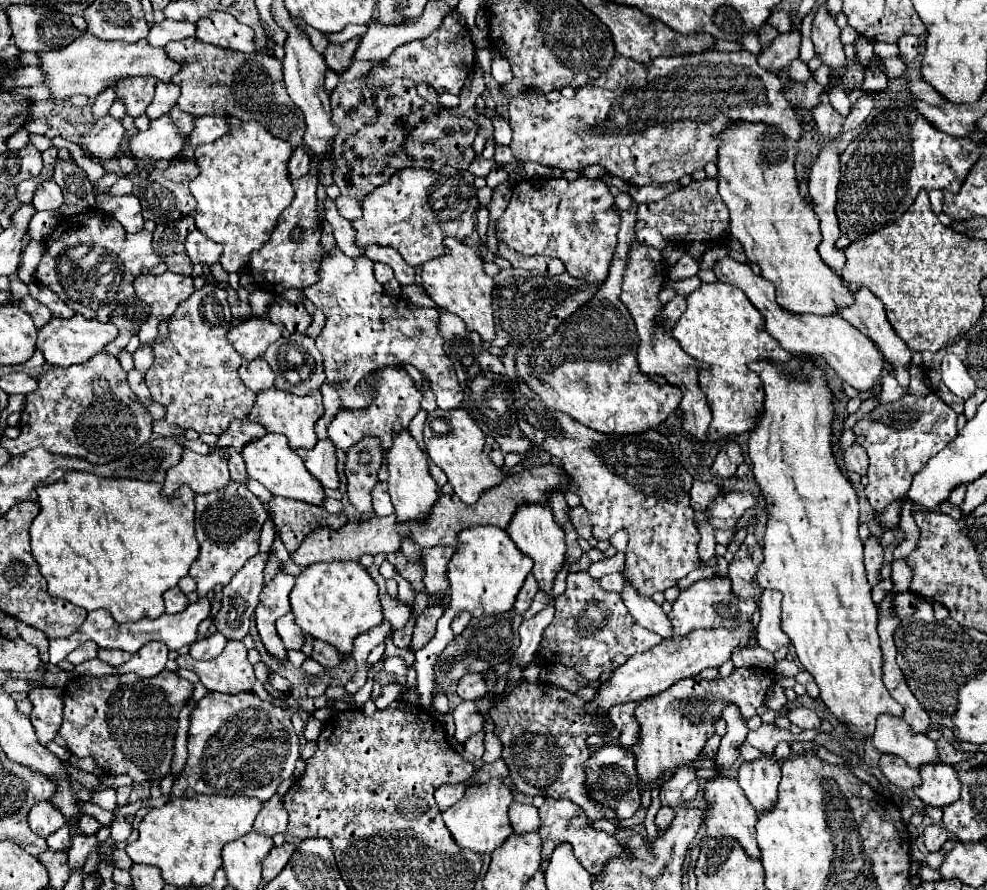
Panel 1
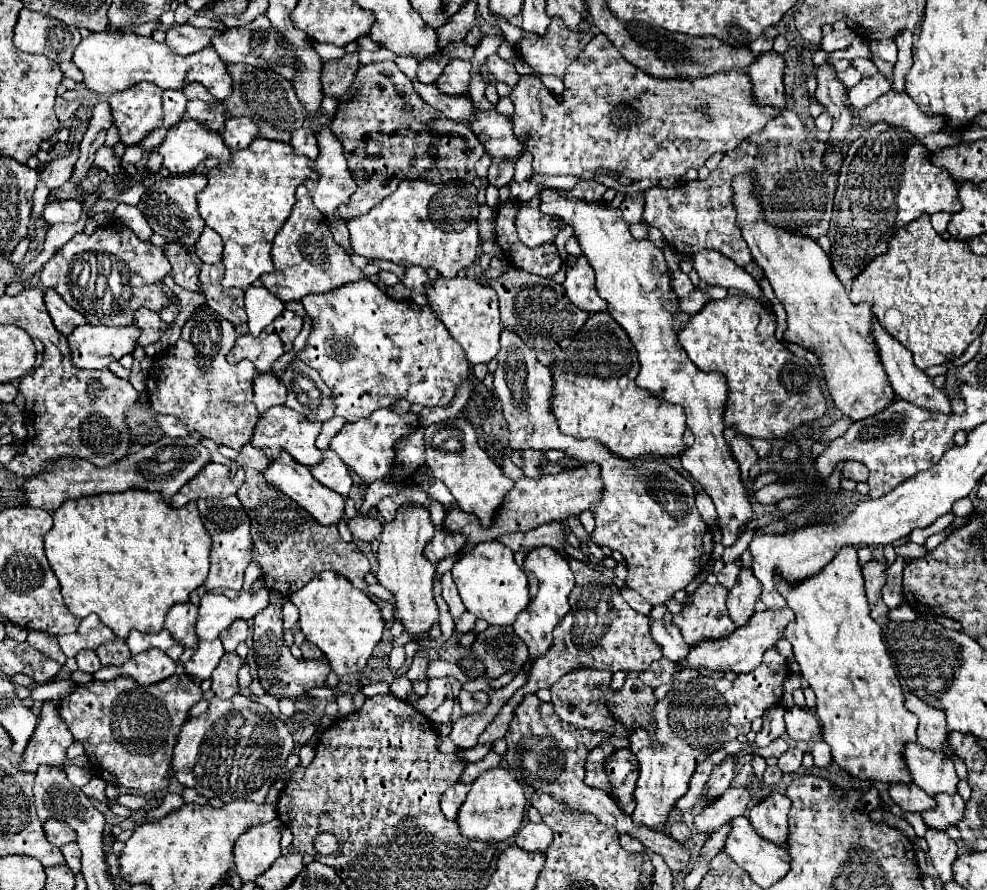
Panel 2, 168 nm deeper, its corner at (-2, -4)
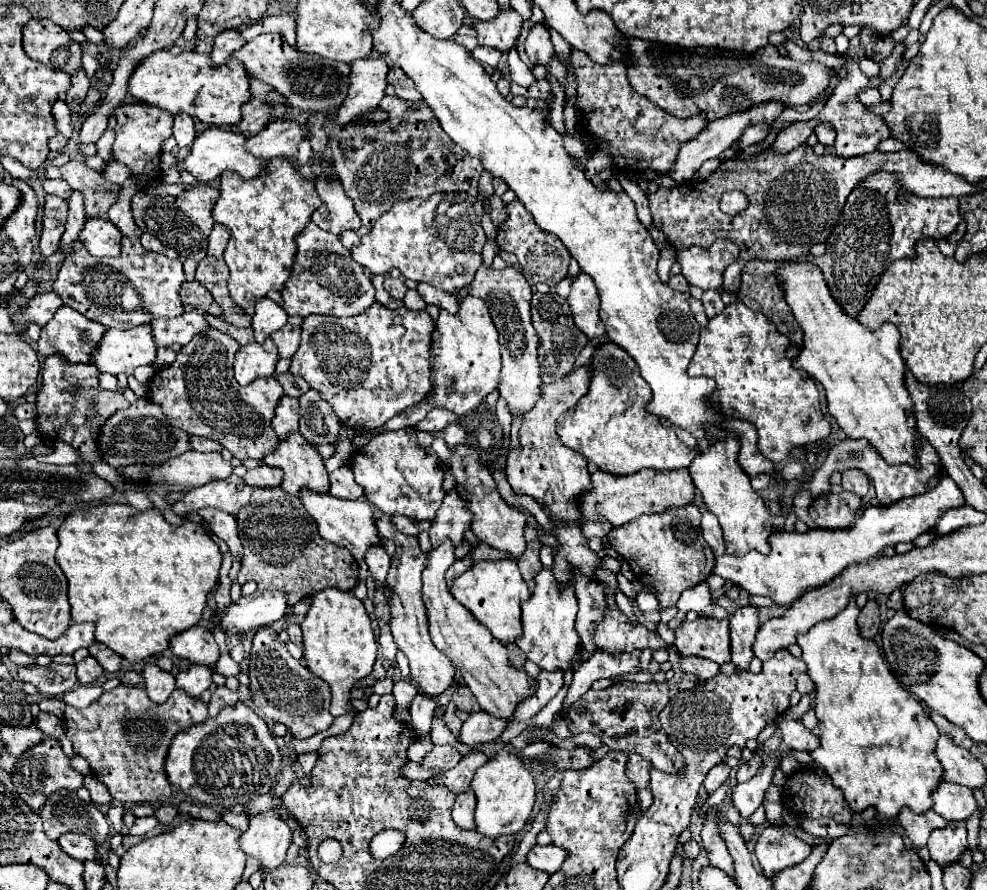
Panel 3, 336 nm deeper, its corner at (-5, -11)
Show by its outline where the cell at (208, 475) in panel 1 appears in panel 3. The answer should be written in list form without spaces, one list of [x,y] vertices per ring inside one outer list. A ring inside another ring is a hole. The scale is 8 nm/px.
[[[232,474],[224,480],[212,480],[200,488],[192,488],[192,492],[186,492],[184,498],[180,498],[172,506],[172,510],[178,516],[184,516],[190,510],[216,508],[236,516],[238,510],[244,504],[248,504],[250,494],[252,494],[252,486],[246,484],[244,478]]]

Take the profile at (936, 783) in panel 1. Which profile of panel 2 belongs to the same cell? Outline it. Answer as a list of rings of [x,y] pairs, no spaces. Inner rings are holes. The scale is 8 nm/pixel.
[[[943,793],[937,797],[937,809],[925,811],[921,813],[921,817],[927,827],[937,831],[947,831],[949,827],[955,827],[961,821],[963,809],[965,809],[965,801],[959,797],[959,793],[957,795]]]

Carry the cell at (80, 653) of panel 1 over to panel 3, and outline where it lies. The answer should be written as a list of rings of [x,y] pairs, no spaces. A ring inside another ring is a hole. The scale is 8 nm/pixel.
[[[86,656],[80,664],[76,664],[76,668],[78,668],[76,676],[78,676],[80,684],[92,684],[94,680],[98,680],[104,674],[102,666],[92,656]]]

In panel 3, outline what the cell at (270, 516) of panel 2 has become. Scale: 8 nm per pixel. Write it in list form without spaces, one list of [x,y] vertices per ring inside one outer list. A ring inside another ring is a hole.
[[[280,486],[254,488],[250,502],[236,518],[238,536],[244,544],[242,568],[238,572],[240,584],[254,580],[260,590],[282,590],[290,606],[310,598],[320,588],[338,586],[354,590],[358,584],[358,564],[348,548],[324,540],[298,498]]]

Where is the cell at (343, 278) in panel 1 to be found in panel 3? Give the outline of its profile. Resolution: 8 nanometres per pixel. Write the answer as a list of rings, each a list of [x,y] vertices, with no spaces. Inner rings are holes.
[[[374,302],[366,312],[362,314],[356,314],[356,316],[348,316],[348,318],[322,318],[320,314],[312,314],[312,316],[306,316],[304,322],[302,322],[302,342],[300,342],[300,348],[296,350],[296,354],[292,356],[292,364],[290,364],[290,372],[296,374],[296,376],[302,376],[312,388],[320,390],[322,396],[332,404],[334,412],[338,414],[340,422],[348,428],[354,428],[354,430],[360,430],[360,432],[368,432],[372,428],[378,428],[378,426],[384,426],[390,418],[394,418],[396,414],[404,412],[408,406],[416,406],[420,402],[424,402],[430,394],[432,394],[432,382],[430,382],[430,376],[432,376],[432,366],[430,366],[430,338],[432,338],[432,330],[434,330],[434,320],[430,318],[430,314],[426,310],[408,310],[408,308],[398,308],[398,310],[388,310],[386,306],[382,306],[380,302]]]

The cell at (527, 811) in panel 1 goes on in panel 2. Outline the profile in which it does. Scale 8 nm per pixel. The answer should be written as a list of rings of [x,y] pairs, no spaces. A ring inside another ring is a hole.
[[[527,823],[515,839],[517,847],[521,847],[523,851],[529,853],[545,853],[545,849],[549,849],[549,845],[553,843],[553,831],[545,825],[545,823]]]

